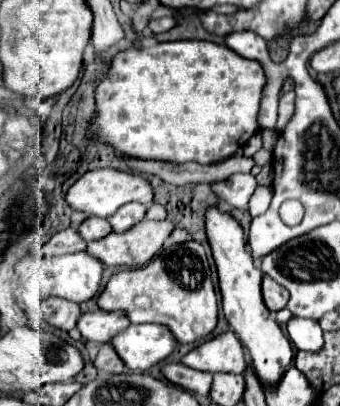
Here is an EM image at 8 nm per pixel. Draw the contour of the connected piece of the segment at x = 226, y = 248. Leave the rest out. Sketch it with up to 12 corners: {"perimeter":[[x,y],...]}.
{"perimeter":[[207,210],[223,314],[265,388],[293,346],[261,298],[263,272],[233,216]]}

